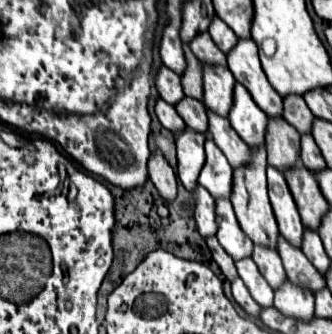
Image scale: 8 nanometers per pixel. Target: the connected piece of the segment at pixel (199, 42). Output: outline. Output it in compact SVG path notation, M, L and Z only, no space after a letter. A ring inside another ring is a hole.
M199 33L195 35L195 39L189 43L191 51L195 53L195 57L199 61L205 61L205 63L221 63L225 65L225 53L221 53L217 49L217 45L213 43L213 39L209 37L209 33Z

